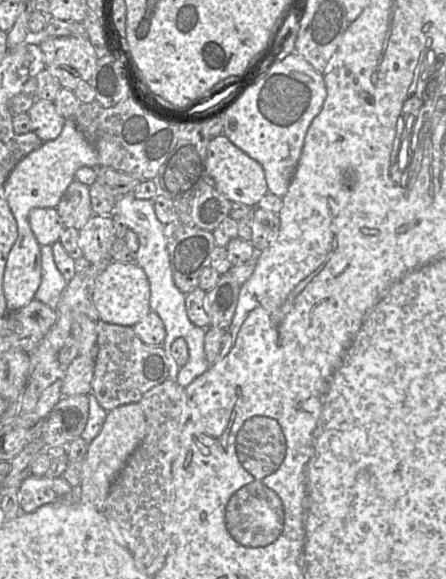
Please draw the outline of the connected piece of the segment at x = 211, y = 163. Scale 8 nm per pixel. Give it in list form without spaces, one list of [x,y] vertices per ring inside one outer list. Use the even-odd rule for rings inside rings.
[[[224,134],[210,139],[205,159],[205,169],[207,177],[216,189],[231,202],[257,206],[262,197],[269,192],[265,172],[261,164],[233,144]]]

